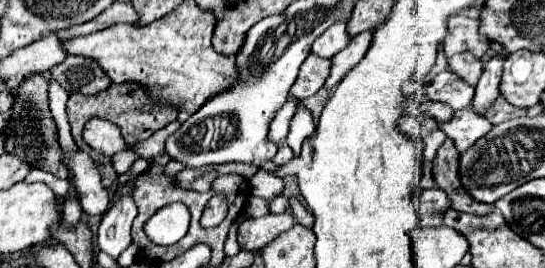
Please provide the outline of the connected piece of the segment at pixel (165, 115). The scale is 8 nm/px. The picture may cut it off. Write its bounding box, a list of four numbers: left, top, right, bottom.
[67,83,177,187]

